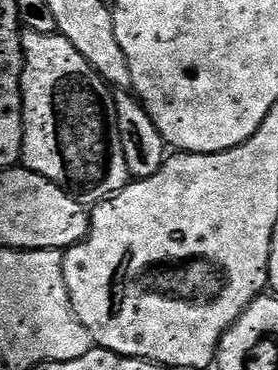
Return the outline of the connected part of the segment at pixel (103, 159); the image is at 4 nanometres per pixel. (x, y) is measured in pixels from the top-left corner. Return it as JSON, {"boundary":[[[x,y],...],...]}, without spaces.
{"boundary":[[[23,30],[23,157],[26,169],[45,176],[58,186],[70,188],[75,197],[87,204],[98,204],[126,188],[132,181],[129,164],[125,164],[125,148],[121,148],[121,136],[117,128],[115,94],[112,87],[65,40],[61,33],[46,34]]]}

